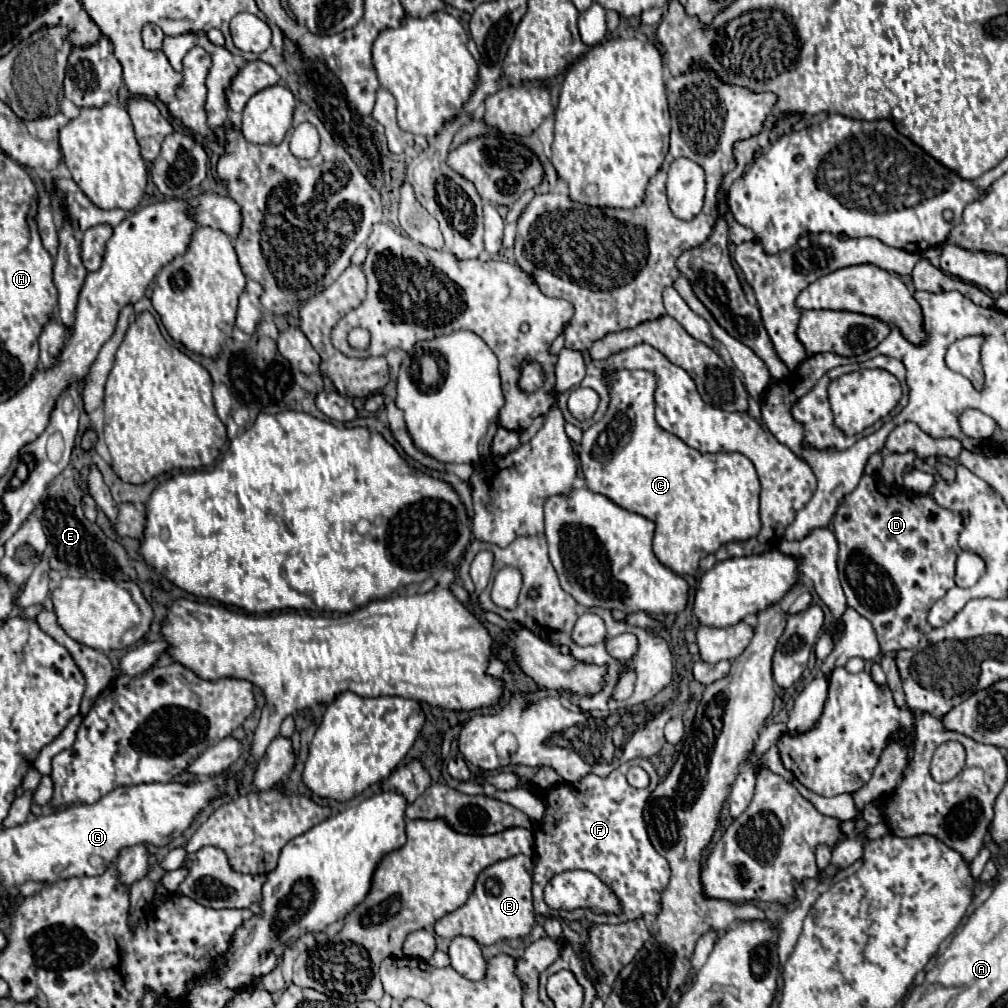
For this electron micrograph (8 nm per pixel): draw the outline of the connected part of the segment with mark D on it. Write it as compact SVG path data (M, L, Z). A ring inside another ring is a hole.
M862 476L858 488L844 496L844 500L840 502L838 510L836 510L836 516L832 518L832 526L834 526L834 534L838 538L838 544L840 544L840 554L838 554L838 570L840 570L840 582L842 582L842 588L844 588L844 594L848 598L848 606L854 608L858 614L862 614L864 618L868 618L876 630L876 636L878 636L878 642L880 642L880 652L882 654L890 654L890 652L898 652L898 650L904 650L904 648L916 648L918 646L918 640L920 636L926 632L926 616L932 608L932 604L942 598L952 586L954 586L954 564L956 564L956 558L958 558L958 552L960 552L960 546L958 546L958 536L960 536L960 530L964 526L962 522L962 516L958 512L950 512L942 506L936 504L936 500L930 496L930 494L910 494L910 492L902 492L902 490L896 490L892 486L886 486L878 476Z

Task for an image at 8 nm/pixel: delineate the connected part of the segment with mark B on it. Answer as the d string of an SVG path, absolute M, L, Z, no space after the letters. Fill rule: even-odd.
M518 854L506 860L500 860L484 868L476 880L474 892L458 910L442 916L434 930L438 936L452 940L454 936L470 936L480 946L490 946L500 940L522 938L530 934L534 926L534 906L532 906L532 858Z

